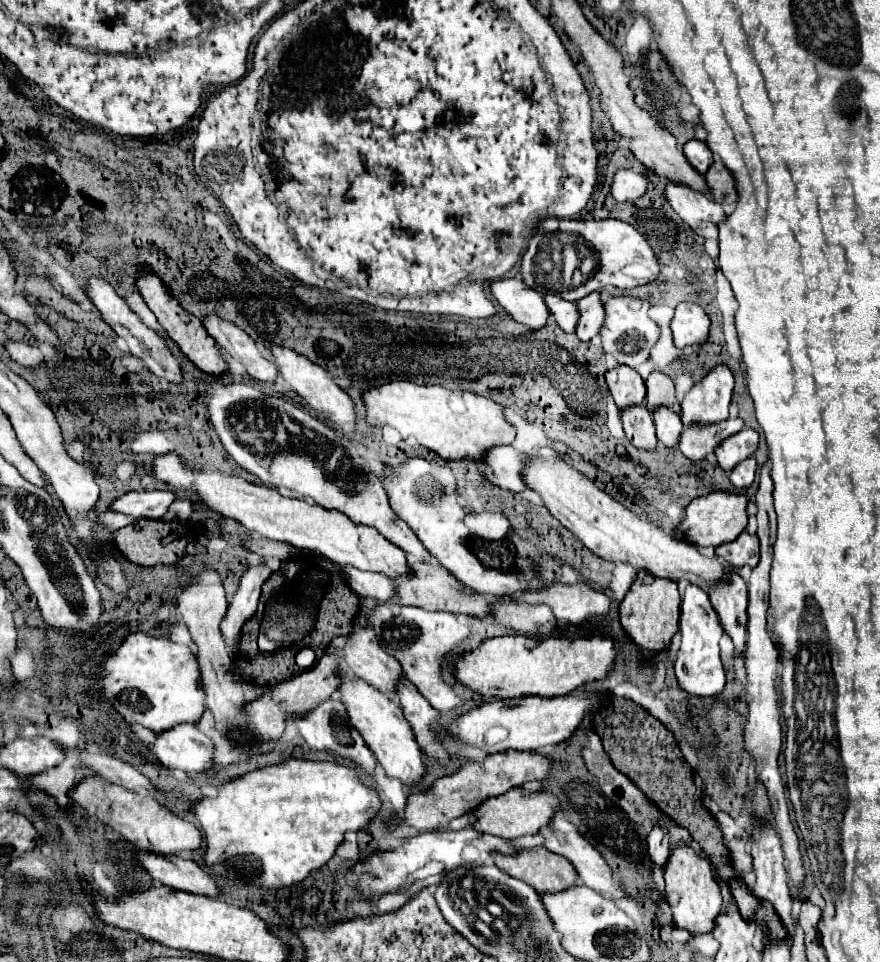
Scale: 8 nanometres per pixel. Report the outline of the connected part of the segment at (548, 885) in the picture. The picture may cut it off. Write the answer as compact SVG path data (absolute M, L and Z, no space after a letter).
M544 847L520 851L514 857L496 855L494 863L508 875L526 881L540 893L558 893L574 887L578 875L574 865Z

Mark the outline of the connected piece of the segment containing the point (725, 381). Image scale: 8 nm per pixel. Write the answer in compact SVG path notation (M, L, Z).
M726 365L712 367L708 375L686 393L682 401L682 423L720 423L728 419L732 389L732 371Z

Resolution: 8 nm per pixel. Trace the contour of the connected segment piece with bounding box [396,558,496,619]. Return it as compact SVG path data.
M435 558L423 559L423 562L412 563L414 567L414 577L408 581L396 581L396 597L400 605L414 605L422 607L426 611L448 611L454 615L466 615L466 617L478 617L478 619L488 619L492 617L492 603L496 603L496 597L488 599L480 593L468 591L464 583L460 583L450 571L440 567Z

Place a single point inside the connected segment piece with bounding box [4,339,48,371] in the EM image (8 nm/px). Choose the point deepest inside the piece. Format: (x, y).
(28, 356)

